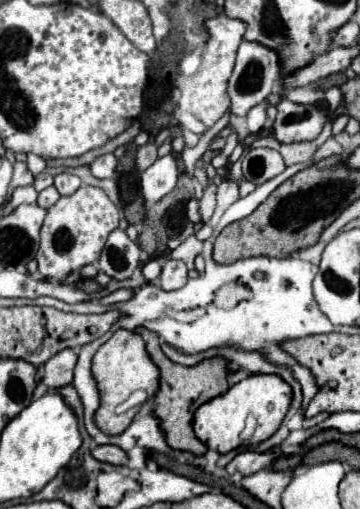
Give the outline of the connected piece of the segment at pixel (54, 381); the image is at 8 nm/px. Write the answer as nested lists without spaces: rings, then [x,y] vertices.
[[[67,348],[59,354],[55,354],[43,368],[43,382],[49,386],[49,388],[61,388],[61,386],[67,386],[73,382],[73,368],[77,364],[77,352]]]

